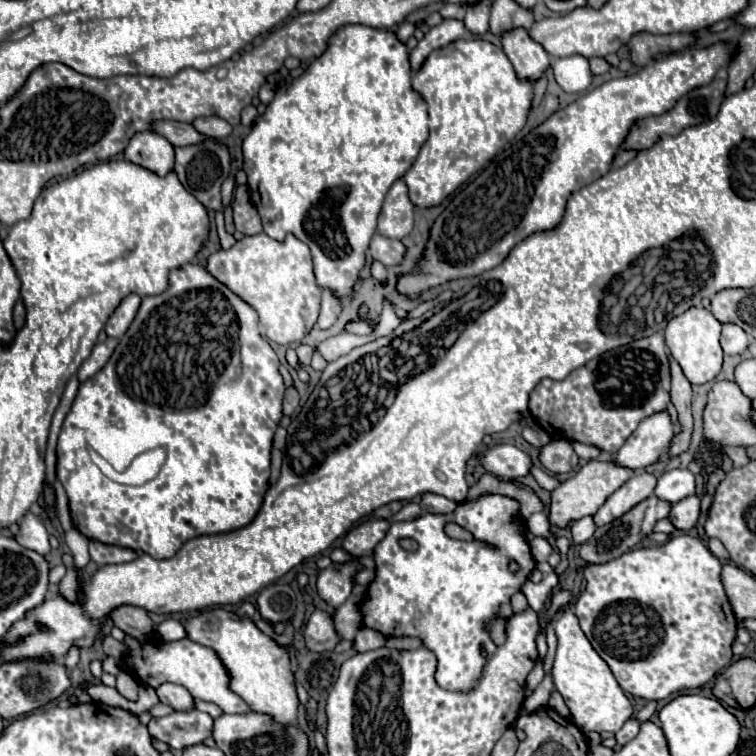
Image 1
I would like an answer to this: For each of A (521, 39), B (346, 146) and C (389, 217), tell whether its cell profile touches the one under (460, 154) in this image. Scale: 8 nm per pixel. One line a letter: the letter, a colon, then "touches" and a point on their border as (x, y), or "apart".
A: touches (513, 66)
B: touches (419, 93)
C: touches (408, 192)

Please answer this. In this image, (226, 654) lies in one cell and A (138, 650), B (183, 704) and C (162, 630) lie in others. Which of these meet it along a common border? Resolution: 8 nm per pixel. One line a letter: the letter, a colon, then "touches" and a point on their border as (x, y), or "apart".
A: touches (224, 668)
B: apart
C: touches (185, 630)

